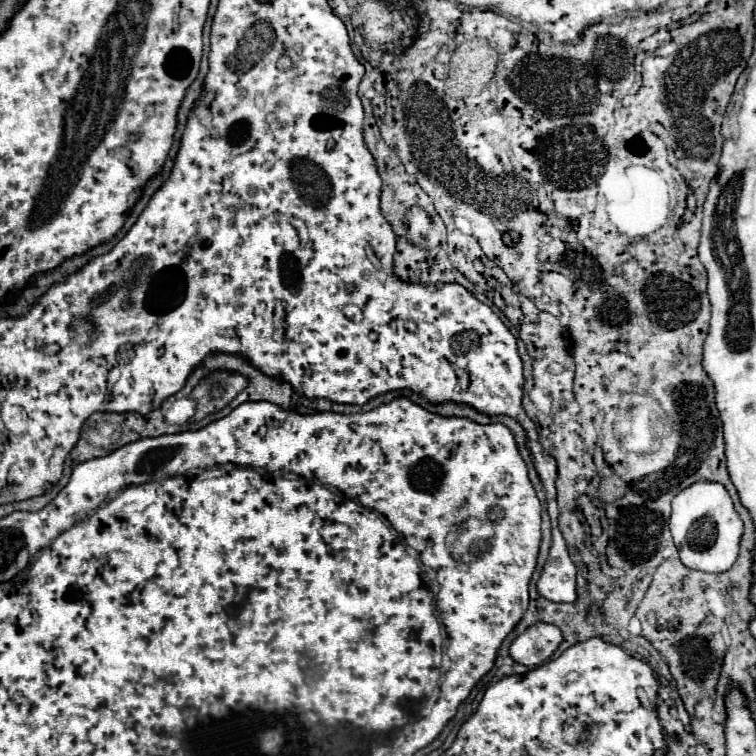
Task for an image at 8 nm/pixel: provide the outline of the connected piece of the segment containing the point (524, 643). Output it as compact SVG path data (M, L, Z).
M538 622L512 642L510 656L518 664L538 666L552 656L562 640L562 632L558 626Z

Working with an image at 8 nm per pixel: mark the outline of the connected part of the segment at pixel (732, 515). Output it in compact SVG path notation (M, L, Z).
M696 482L672 500L670 532L686 568L720 574L730 570L738 558L742 520L724 486L718 486L716 482Z

